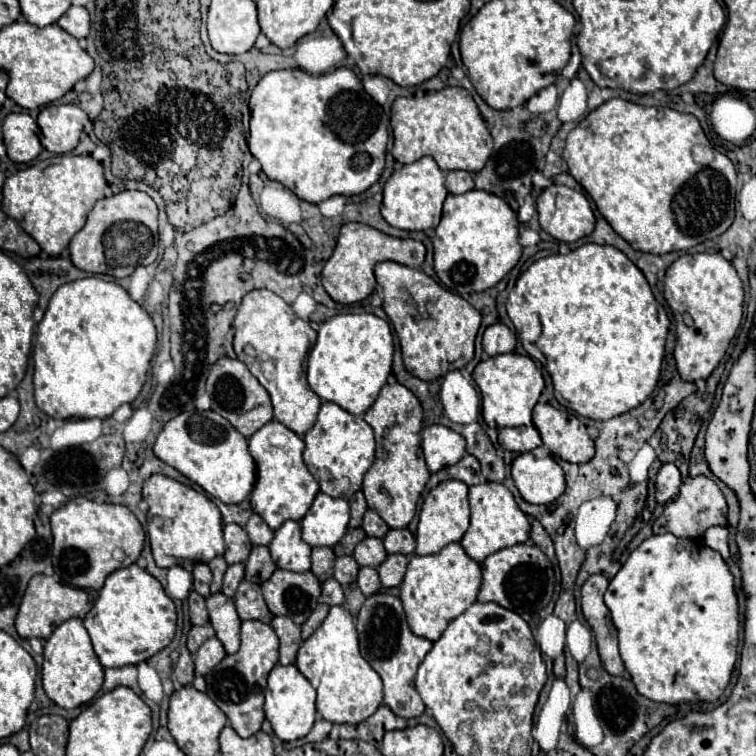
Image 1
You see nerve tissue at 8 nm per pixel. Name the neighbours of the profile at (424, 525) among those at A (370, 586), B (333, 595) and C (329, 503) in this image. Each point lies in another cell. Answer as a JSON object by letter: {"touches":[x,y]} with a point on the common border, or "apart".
{"A":"apart","B":"apart","C":"apart"}

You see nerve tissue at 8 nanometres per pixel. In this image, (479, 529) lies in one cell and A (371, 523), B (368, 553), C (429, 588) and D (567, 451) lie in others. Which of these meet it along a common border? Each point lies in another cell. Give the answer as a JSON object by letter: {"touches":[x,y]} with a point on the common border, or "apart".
{"A":"apart","B":"apart","C":{"touches":[469,555]},"D":"apart"}

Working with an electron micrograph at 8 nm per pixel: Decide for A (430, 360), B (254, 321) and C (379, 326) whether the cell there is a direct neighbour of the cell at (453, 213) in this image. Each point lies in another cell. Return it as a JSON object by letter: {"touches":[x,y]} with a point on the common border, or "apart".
{"A":{"touches":[447,288]},"B":"apart","C":"apart"}

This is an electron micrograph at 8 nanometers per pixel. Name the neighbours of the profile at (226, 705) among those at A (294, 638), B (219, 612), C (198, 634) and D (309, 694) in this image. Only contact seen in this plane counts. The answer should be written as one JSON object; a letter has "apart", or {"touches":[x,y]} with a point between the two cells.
{"A":{"touches":[278,640]},"B":{"touches":[240,640]},"C":"apart","D":{"touches":[265,690]}}

